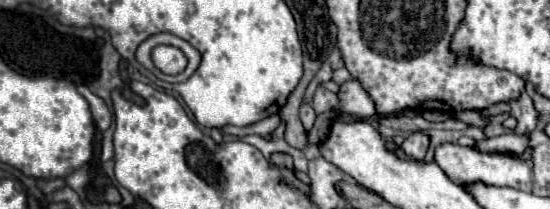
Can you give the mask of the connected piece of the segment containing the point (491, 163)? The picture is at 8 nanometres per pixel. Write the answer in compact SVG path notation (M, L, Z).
M441 144L435 148L435 162L439 168L457 184L469 190L471 184L483 182L485 186L507 186L523 192L531 192L533 188L533 172L527 160L507 152L481 152L477 148L465 148L459 144Z

